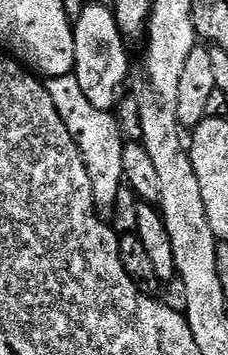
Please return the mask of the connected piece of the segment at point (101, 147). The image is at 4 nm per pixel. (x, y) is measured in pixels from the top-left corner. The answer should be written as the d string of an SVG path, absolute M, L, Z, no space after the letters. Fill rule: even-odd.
M74 74L56 79L46 80L45 83L49 97L53 97L53 105L65 121L65 129L75 139L81 157L85 161L85 169L89 173L89 181L93 185L93 201L95 213L103 223L110 224L116 208L117 191L125 186L121 157L125 146L118 129L116 116L105 109L97 109L97 105L89 102L89 97L81 90L81 85L76 81Z

